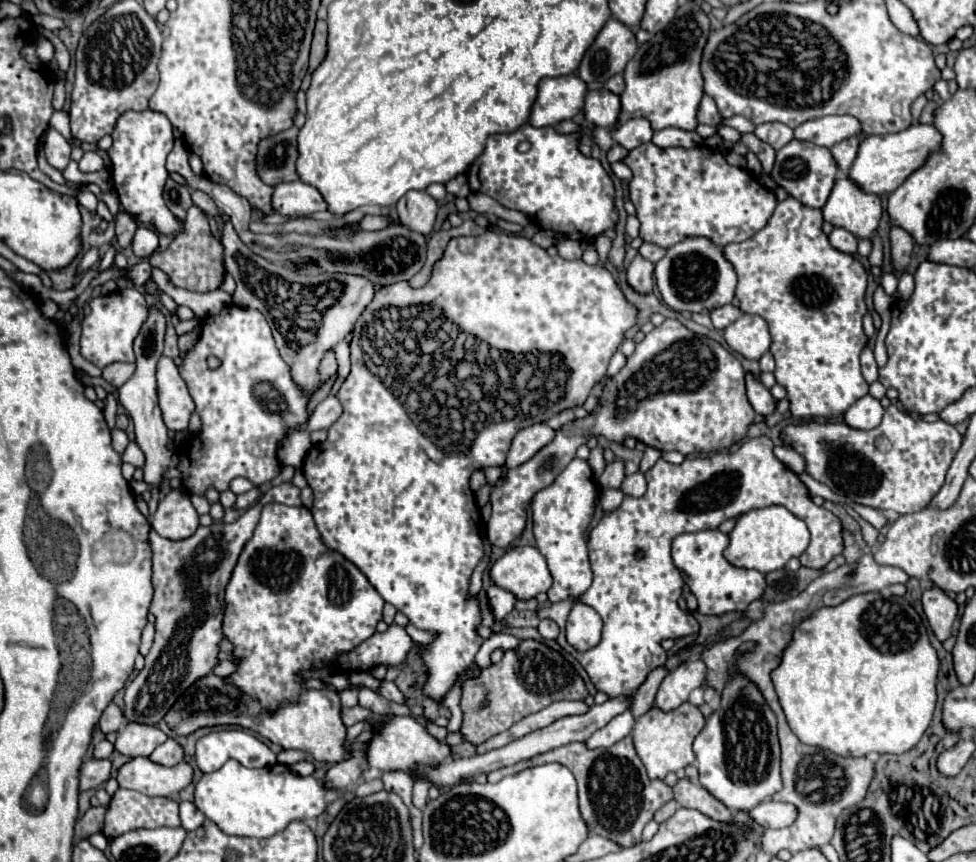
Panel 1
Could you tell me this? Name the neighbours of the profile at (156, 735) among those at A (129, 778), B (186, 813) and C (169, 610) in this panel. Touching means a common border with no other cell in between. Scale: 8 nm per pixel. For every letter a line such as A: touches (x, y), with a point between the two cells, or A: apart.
A: touches (140, 755)
B: apart
C: touches (141, 722)

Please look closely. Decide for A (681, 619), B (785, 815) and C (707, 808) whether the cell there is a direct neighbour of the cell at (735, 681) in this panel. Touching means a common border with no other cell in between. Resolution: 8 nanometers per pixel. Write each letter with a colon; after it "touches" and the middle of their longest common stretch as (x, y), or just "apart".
A: apart
B: touches (759, 803)
C: touches (714, 796)

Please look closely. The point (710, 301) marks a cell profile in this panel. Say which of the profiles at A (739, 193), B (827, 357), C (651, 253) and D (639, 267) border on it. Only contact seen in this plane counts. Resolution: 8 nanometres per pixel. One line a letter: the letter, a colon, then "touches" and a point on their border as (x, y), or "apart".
A: touches (696, 236)
B: touches (732, 267)
C: touches (662, 256)
D: touches (653, 273)

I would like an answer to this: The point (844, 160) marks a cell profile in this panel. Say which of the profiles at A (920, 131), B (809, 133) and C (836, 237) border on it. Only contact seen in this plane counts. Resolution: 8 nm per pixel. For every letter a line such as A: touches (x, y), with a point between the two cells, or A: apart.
A: touches (854, 160)
B: touches (843, 139)
C: apart

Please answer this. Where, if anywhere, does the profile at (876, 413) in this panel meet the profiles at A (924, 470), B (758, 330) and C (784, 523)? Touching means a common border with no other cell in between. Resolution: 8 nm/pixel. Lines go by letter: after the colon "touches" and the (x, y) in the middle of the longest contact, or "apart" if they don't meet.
A: touches (864, 429)
B: apart
C: apart

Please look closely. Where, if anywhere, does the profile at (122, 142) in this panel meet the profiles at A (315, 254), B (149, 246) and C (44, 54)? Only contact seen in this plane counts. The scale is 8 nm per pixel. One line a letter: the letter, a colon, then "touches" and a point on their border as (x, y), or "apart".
A: touches (167, 157)
B: touches (152, 227)
C: apart

